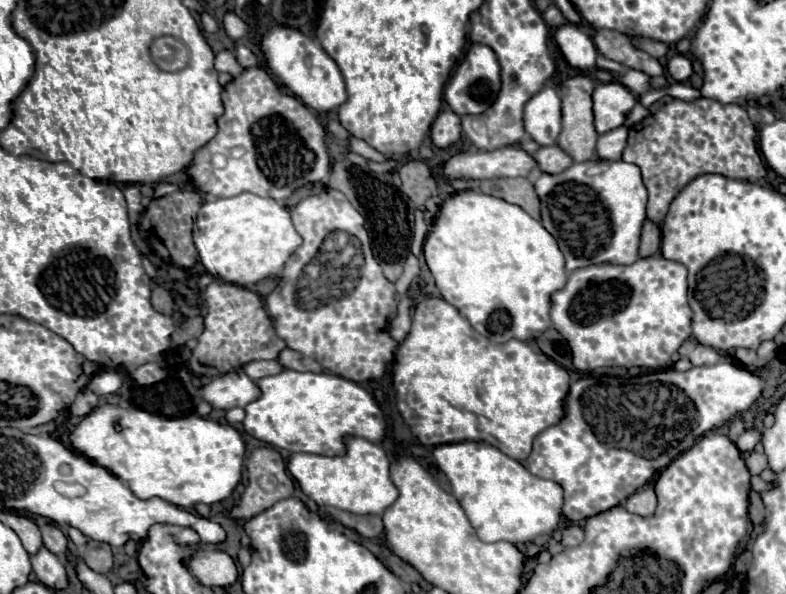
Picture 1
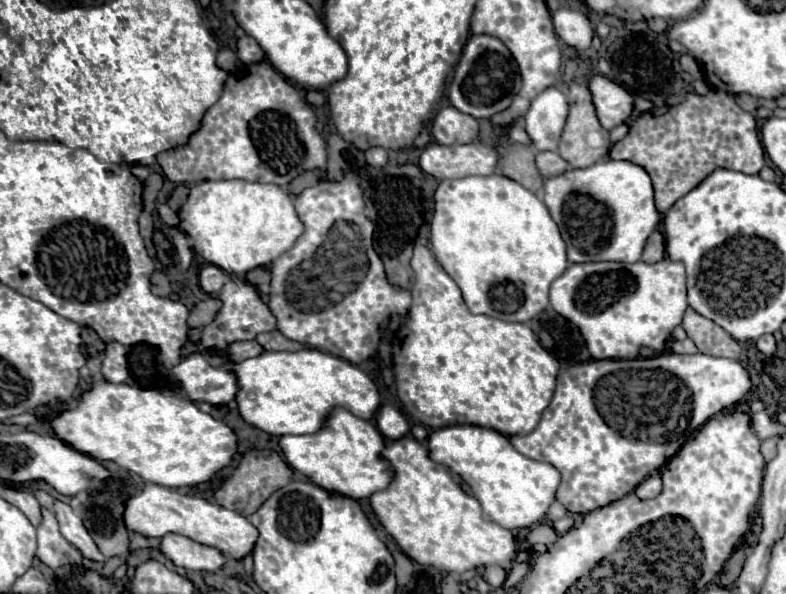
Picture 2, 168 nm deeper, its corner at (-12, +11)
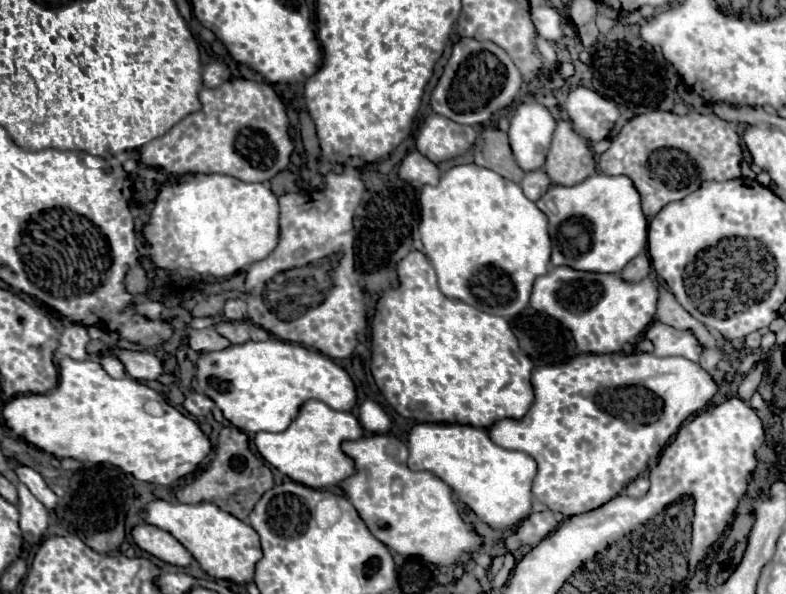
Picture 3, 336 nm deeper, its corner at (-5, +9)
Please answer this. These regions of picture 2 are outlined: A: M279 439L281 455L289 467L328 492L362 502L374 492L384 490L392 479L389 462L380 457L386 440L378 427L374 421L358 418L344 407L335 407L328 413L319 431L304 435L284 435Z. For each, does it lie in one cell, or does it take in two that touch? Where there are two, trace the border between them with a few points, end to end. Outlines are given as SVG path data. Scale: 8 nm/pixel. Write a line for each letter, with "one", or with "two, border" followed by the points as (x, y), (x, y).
A: one

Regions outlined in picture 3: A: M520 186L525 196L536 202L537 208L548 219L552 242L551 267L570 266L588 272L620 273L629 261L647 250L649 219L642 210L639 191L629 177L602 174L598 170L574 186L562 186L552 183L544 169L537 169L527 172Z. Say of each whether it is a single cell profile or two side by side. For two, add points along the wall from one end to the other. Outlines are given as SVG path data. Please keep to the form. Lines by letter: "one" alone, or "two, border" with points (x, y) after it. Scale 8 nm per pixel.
A: two, border (552, 183), (536, 200), (536, 203)

